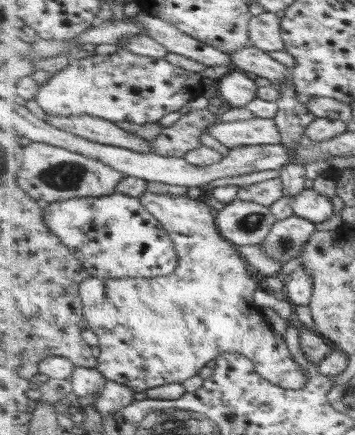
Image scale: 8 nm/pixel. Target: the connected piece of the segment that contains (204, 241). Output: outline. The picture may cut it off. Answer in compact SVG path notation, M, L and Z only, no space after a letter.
M148 191L139 200L168 230L176 244L179 265L172 274L163 277L110 280L91 276L80 284L84 320L96 334L101 348L96 369L108 381L125 384L135 392L146 392L156 386L183 383L198 375L210 360L230 351L251 358L256 363L256 370L270 382L288 389L304 388L309 379L307 372L292 358L283 335L271 329L264 319L263 309L255 304L254 291L261 286L257 274L239 253L238 247L218 232L211 207L187 196L158 195Z

